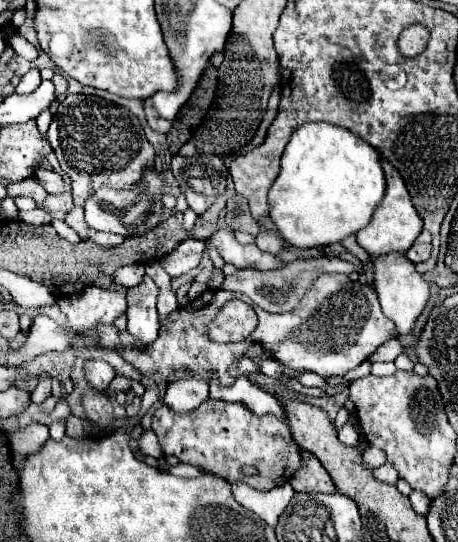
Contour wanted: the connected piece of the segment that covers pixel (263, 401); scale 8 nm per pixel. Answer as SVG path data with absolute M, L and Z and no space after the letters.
M240 376L232 386L220 386L216 380L212 380L210 382L210 398L224 400L224 402L242 402L258 416L274 414L286 422L284 406L276 400L276 396L272 396L270 392L252 384L246 376Z

